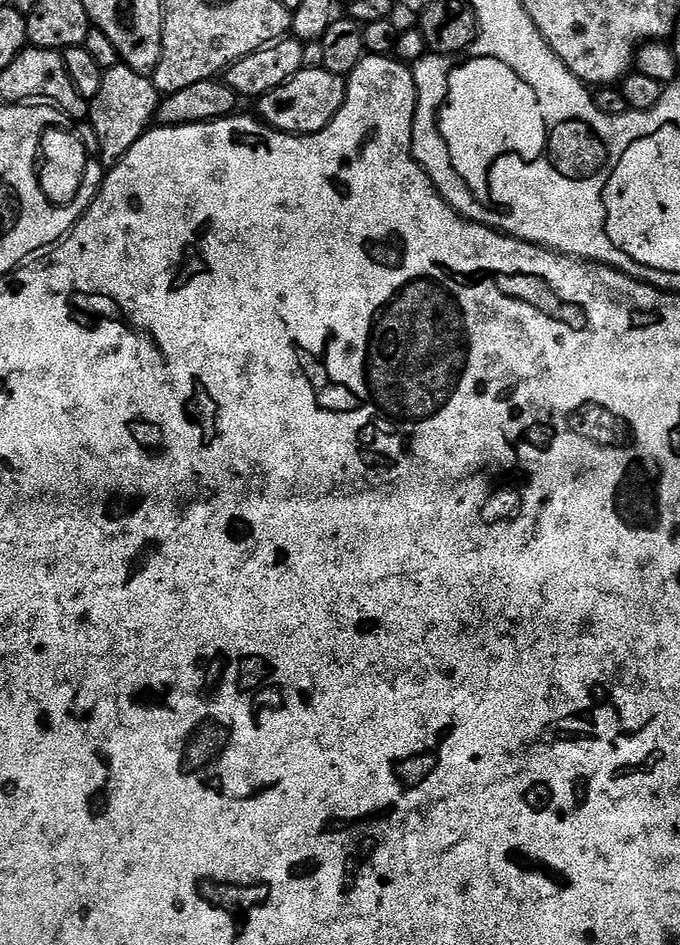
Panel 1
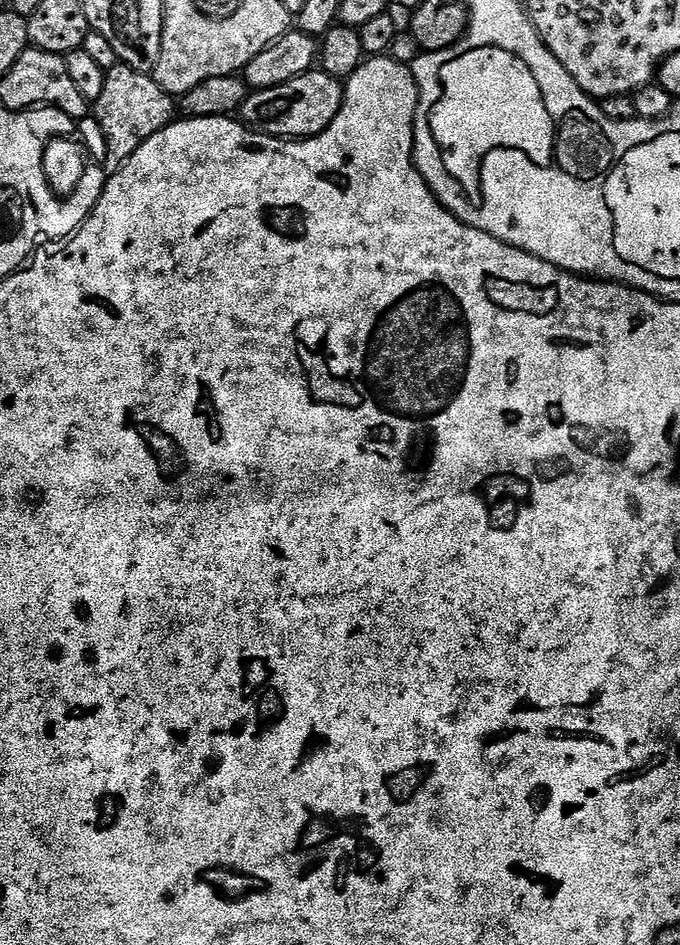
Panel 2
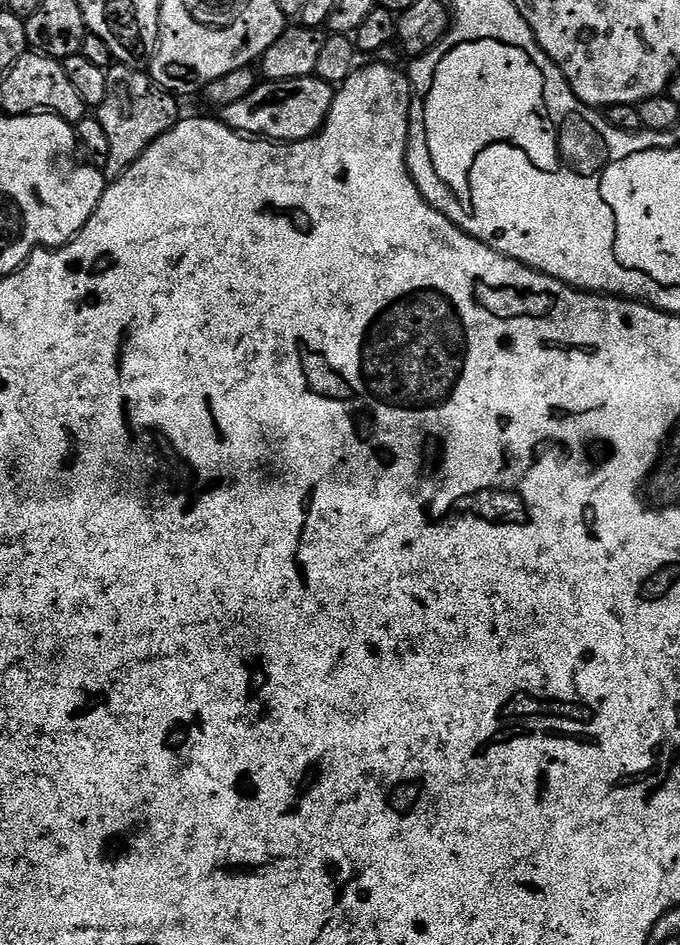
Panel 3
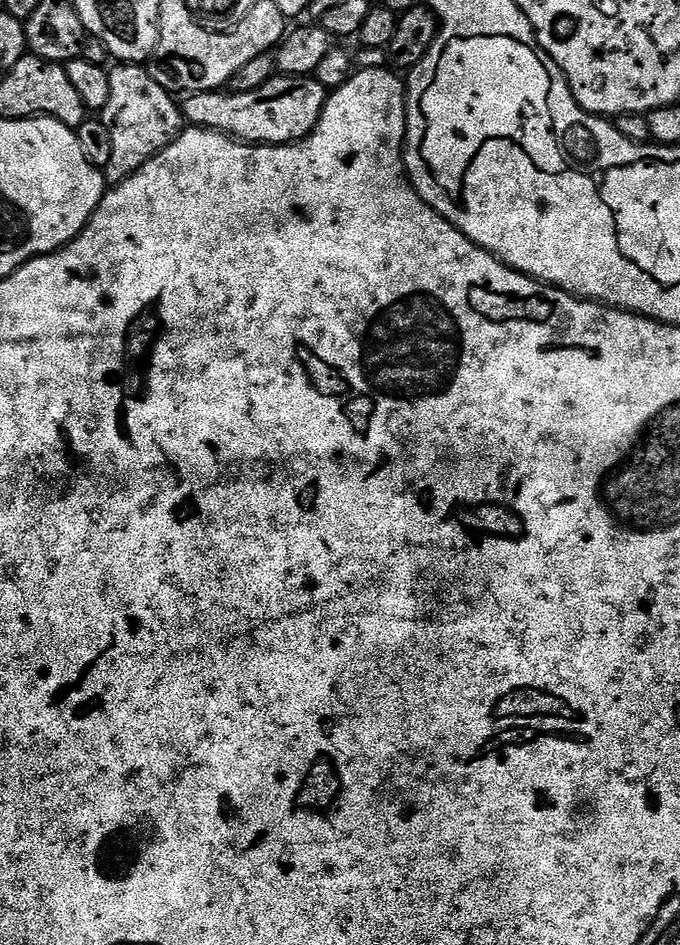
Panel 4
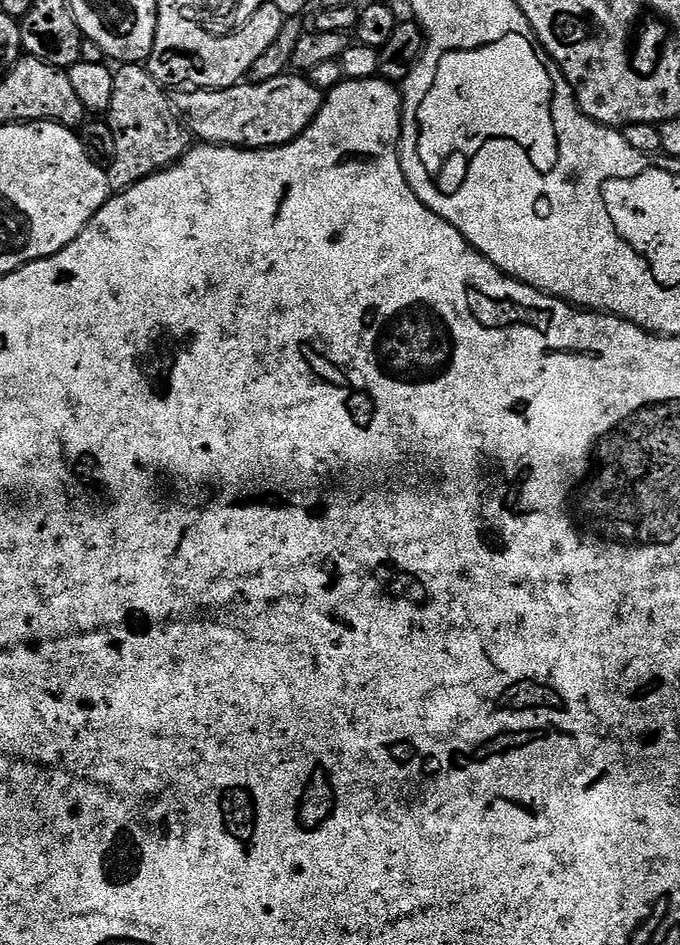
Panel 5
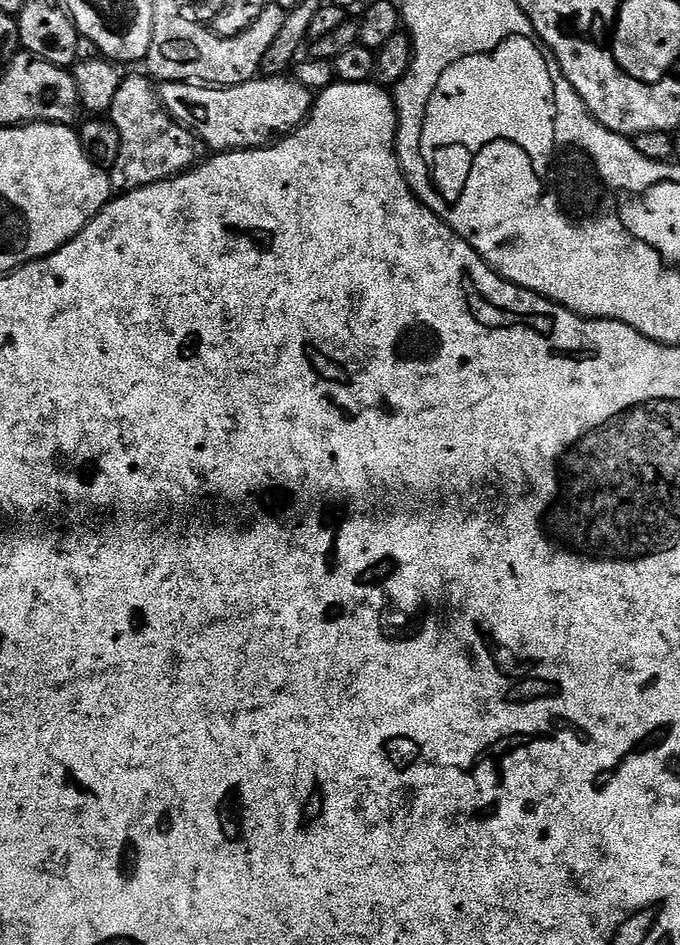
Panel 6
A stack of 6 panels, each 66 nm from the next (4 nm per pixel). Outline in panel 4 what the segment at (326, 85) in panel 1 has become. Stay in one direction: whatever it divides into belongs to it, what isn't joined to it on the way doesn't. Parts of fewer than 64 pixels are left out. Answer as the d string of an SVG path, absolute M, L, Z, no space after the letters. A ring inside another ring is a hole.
M277 74L258 90L217 90L193 92L182 100L182 115L189 125L223 132L241 142L257 146L291 144L309 136L316 128L325 102L330 95L312 76L285 76Z

